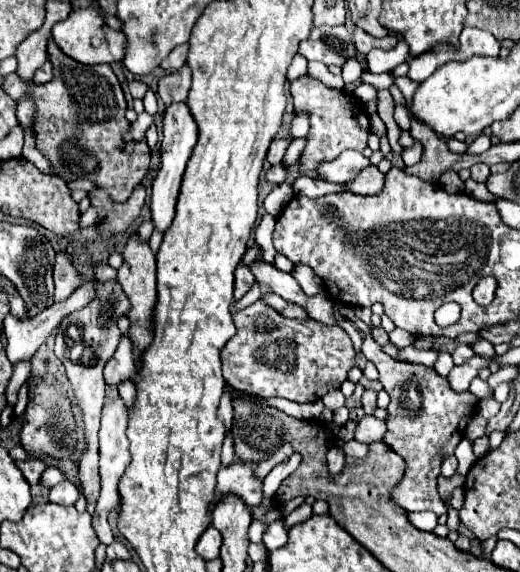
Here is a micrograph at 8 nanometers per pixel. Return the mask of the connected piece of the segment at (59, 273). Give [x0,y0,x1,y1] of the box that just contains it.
[53,250,83,302]

